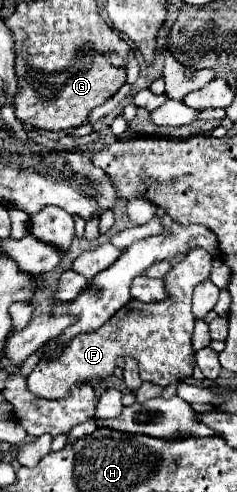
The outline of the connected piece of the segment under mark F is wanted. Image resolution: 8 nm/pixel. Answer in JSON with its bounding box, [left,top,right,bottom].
[27,249,213,399]

